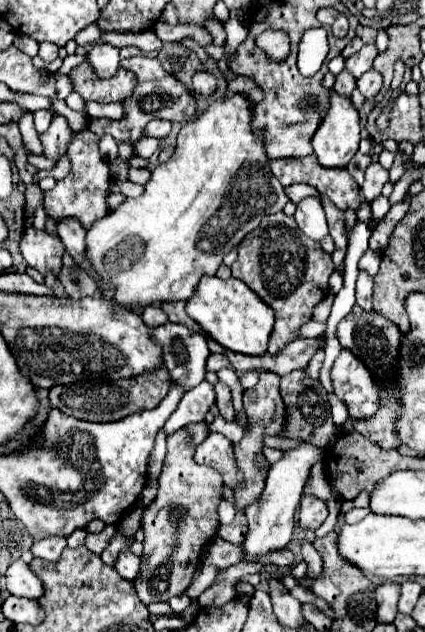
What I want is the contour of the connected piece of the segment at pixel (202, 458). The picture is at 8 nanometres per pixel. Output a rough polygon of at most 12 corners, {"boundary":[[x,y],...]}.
{"boundary":[[209,432],[195,450],[195,462],[215,468],[225,486],[237,484],[233,446]]}

